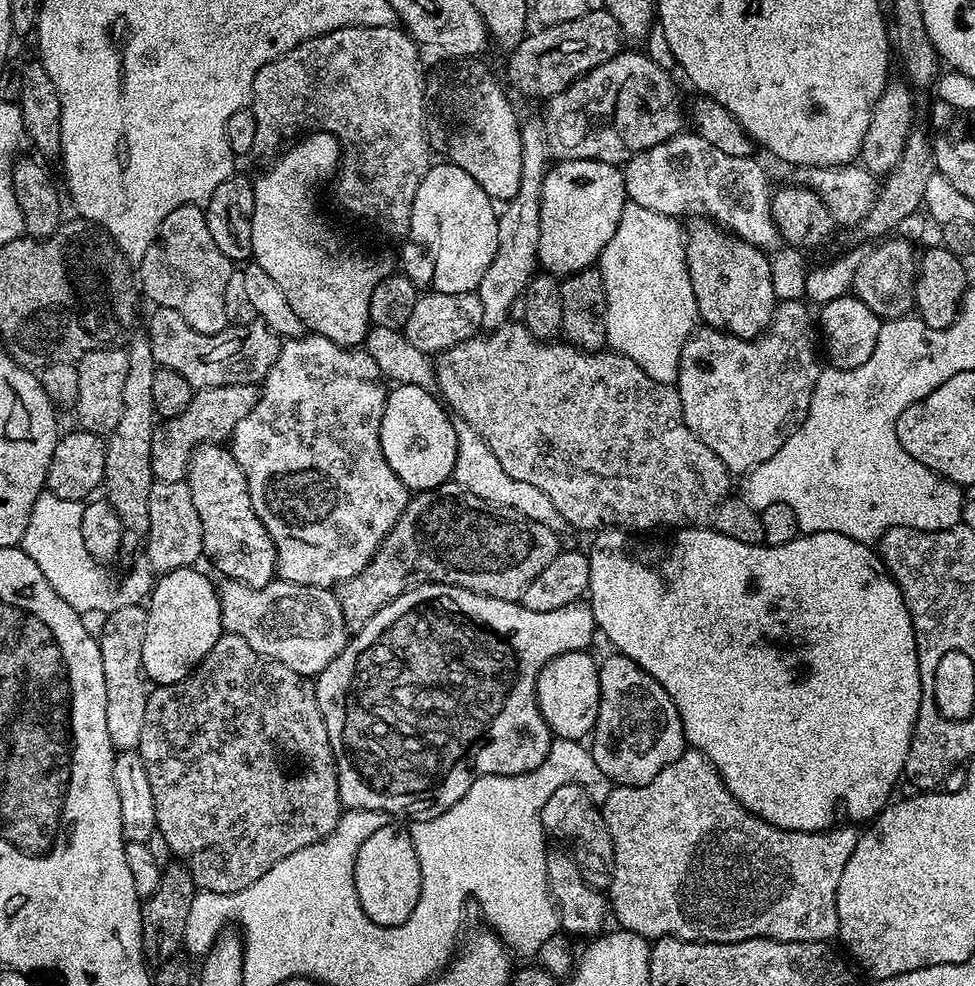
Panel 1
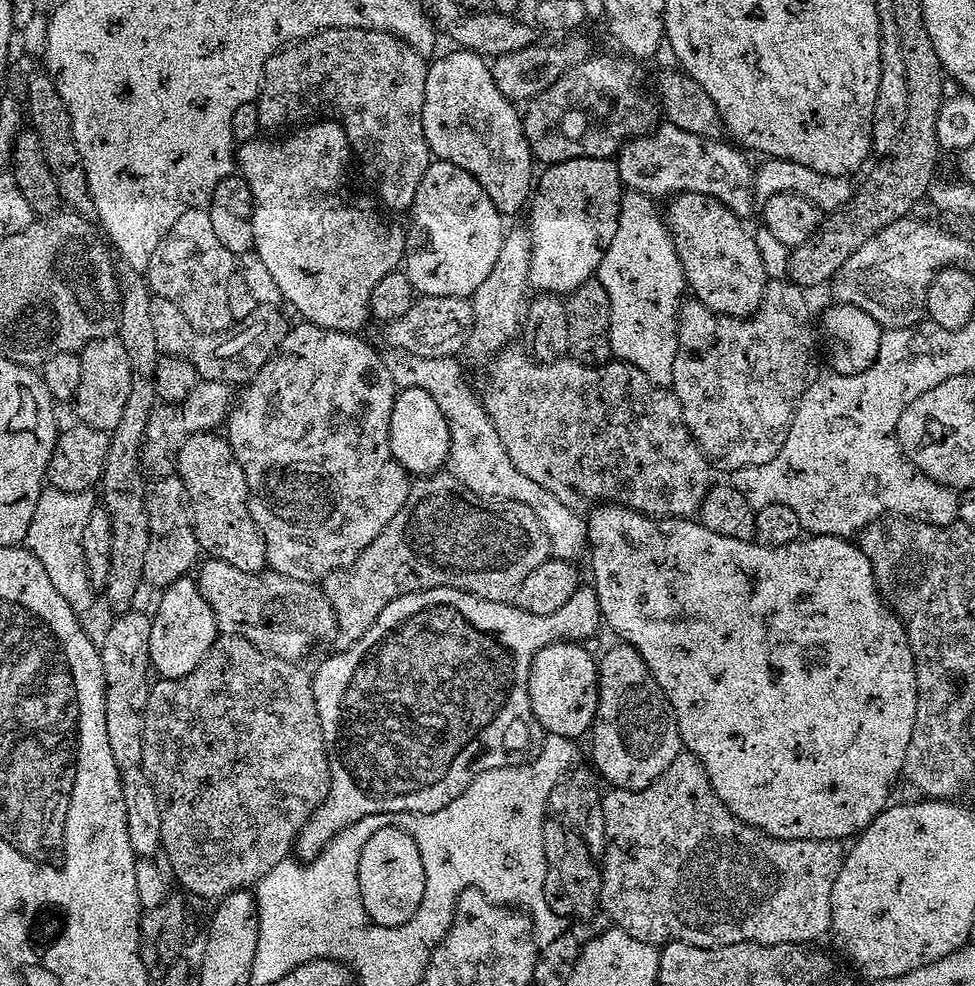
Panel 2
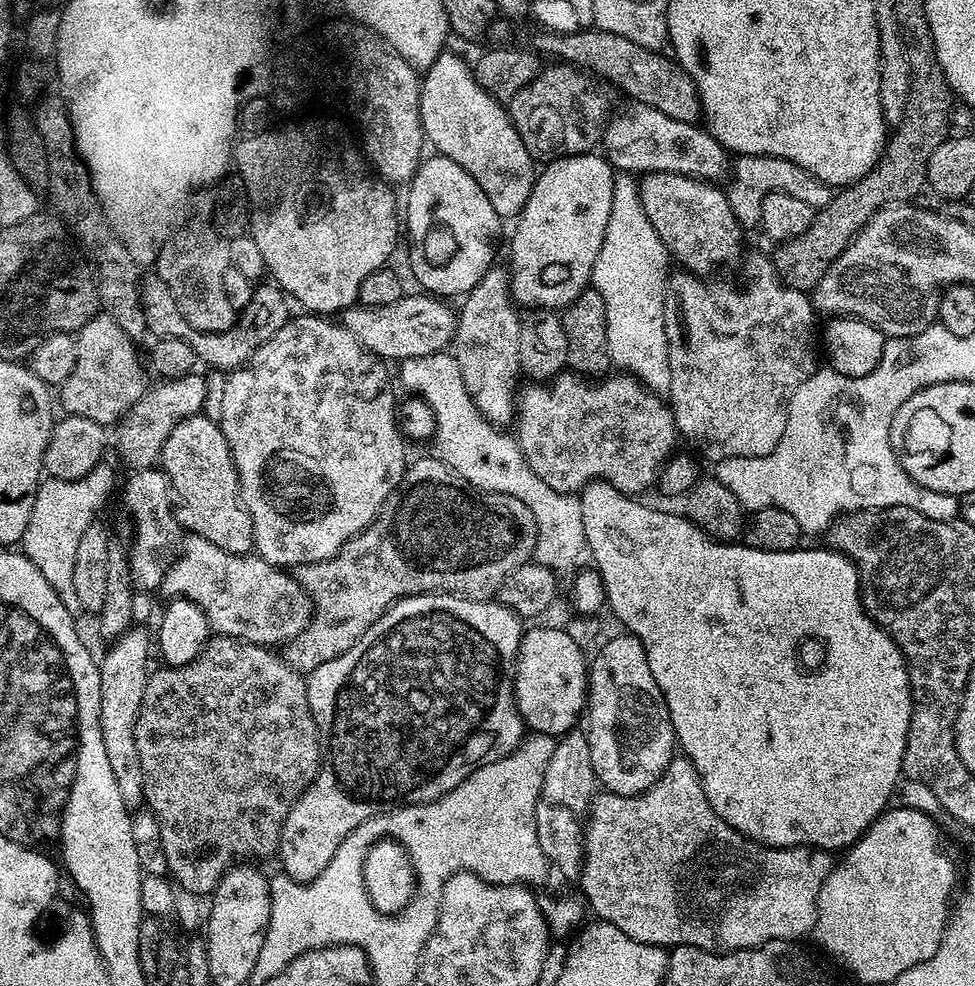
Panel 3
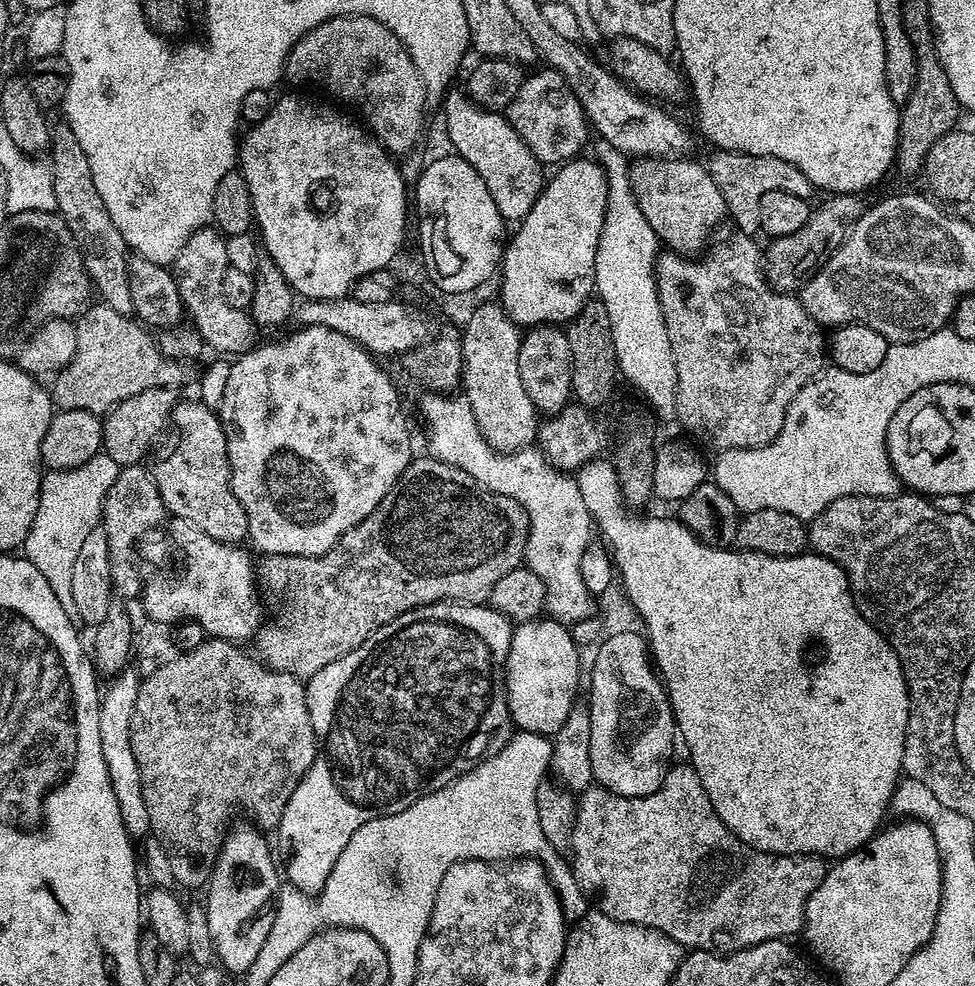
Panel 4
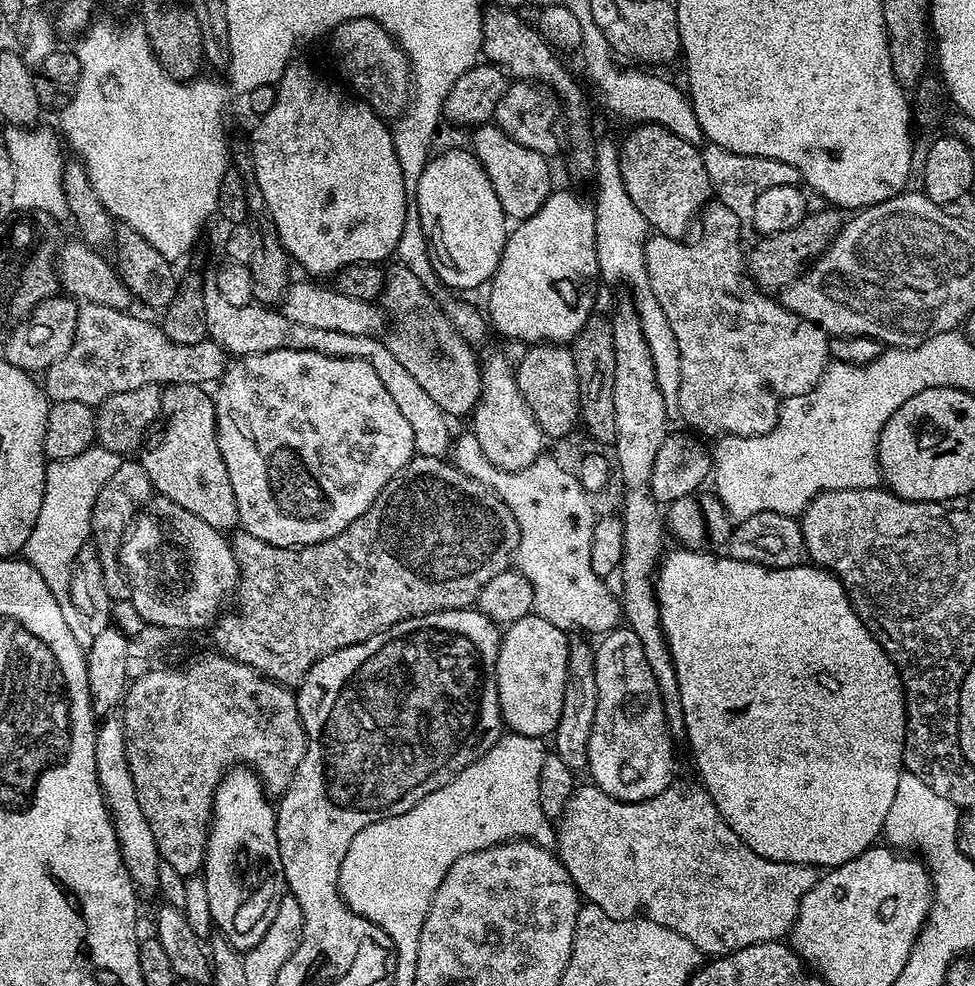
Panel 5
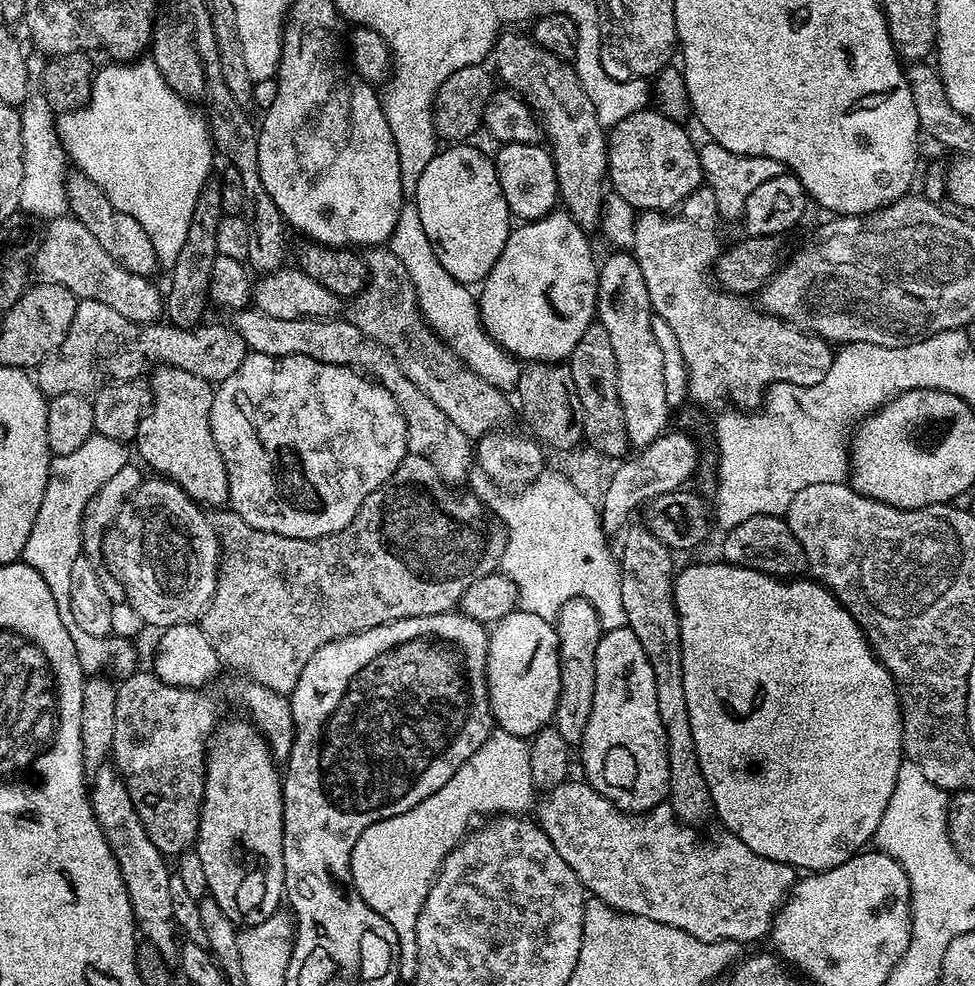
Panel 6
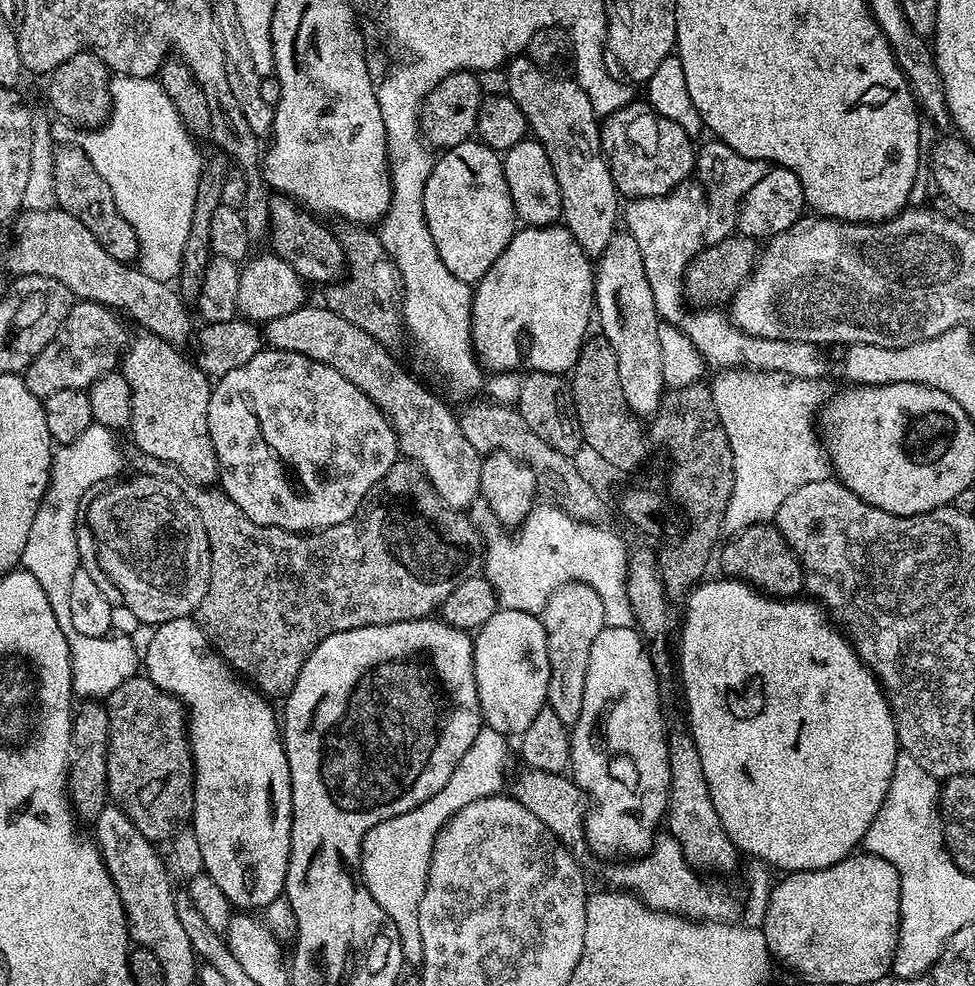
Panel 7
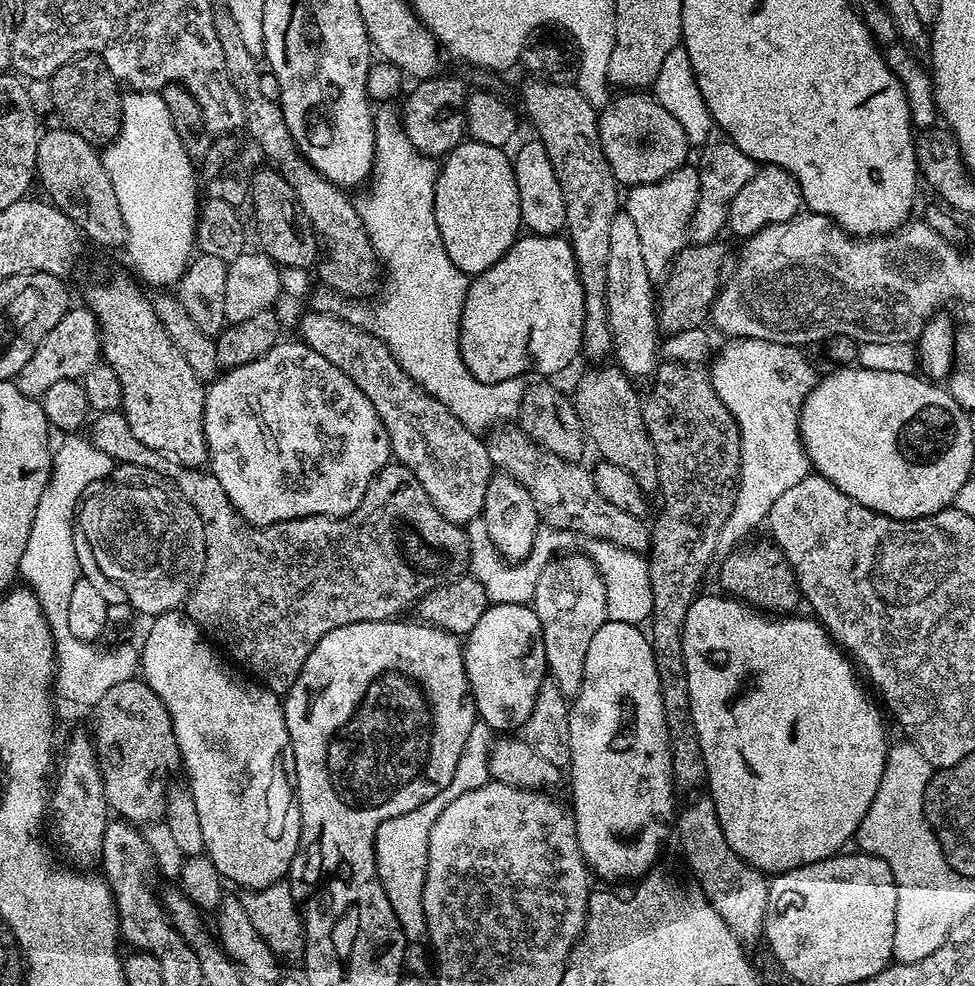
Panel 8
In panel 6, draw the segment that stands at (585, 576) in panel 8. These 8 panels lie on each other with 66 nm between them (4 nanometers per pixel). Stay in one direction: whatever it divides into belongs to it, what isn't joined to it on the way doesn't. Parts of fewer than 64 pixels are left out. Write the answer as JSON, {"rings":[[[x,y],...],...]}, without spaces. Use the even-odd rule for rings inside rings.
{"rings":[[[582,598],[568,600],[566,606],[562,606],[562,610],[557,614],[554,623],[558,634],[558,654],[560,655],[560,697],[556,707],[554,726],[569,746],[576,746],[579,745],[582,734],[586,730],[586,722],[590,719],[590,706],[594,704],[594,658],[598,654],[598,642],[602,629],[598,622],[596,608]]]}

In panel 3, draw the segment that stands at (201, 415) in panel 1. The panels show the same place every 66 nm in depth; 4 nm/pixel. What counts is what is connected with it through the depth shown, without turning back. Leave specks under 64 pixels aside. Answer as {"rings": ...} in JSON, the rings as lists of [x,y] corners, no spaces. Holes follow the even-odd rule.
{"rings":[[[199,374],[183,376],[181,380],[170,380],[157,383],[157,388],[149,387],[144,395],[140,397],[132,409],[116,421],[110,432],[110,448],[117,452],[126,463],[132,468],[148,468],[155,465],[160,459],[160,452],[164,448],[164,443],[178,426],[178,422],[187,419],[188,416],[197,415],[204,404],[204,380]]]}

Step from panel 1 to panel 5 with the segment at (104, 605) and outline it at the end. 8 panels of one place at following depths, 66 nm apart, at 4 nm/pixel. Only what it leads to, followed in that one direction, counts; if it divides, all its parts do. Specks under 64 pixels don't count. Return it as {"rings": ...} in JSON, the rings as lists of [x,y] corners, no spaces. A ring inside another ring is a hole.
{"rings":[[[93,446],[82,450],[82,454],[77,454],[74,458],[47,461],[42,510],[38,510],[38,522],[34,522],[34,530],[30,530],[30,538],[22,556],[34,566],[34,570],[38,570],[38,574],[42,574],[42,582],[50,586],[50,594],[54,594],[58,606],[66,610],[72,607],[70,574],[74,558],[78,558],[78,550],[89,543],[92,534],[94,502],[102,486],[106,486],[106,482],[110,482],[114,475],[114,470],[118,470],[121,459],[121,453]]]}

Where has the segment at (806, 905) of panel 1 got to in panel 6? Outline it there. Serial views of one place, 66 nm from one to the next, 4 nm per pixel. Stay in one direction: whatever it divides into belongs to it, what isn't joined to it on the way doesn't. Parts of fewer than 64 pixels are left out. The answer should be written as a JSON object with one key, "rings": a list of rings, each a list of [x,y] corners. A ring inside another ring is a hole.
{"rings":[[[569,778],[541,796],[544,797],[541,800],[539,797],[534,808],[535,819],[546,838],[554,842],[554,850],[558,850],[566,866],[578,874],[584,889],[615,911],[677,927],[704,942],[760,940],[763,936],[765,939],[772,931],[776,911],[798,879],[797,869],[754,854],[754,850],[733,832],[719,830],[712,840],[699,836],[693,825],[684,824],[677,818],[668,802],[654,806],[648,812],[624,812],[580,778]]]}

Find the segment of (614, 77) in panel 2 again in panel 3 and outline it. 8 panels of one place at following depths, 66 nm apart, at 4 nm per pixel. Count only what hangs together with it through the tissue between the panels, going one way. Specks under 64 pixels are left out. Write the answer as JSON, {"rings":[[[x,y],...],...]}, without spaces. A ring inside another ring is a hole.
{"rings":[[[567,62],[553,65],[545,72],[543,69],[506,104],[508,116],[522,138],[522,146],[526,146],[536,162],[591,153],[595,149],[592,147],[601,143],[606,123],[600,100],[592,93],[593,81],[581,69]]]}

